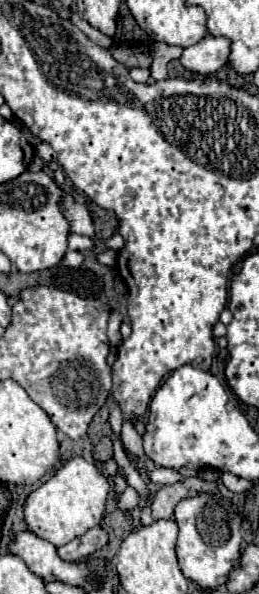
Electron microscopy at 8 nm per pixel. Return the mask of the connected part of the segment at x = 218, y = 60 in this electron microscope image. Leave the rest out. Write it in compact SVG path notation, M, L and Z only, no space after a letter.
M209 35L209 37L203 37L199 43L185 47L179 61L185 69L193 73L209 75L229 63L229 51L231 51L229 39Z

